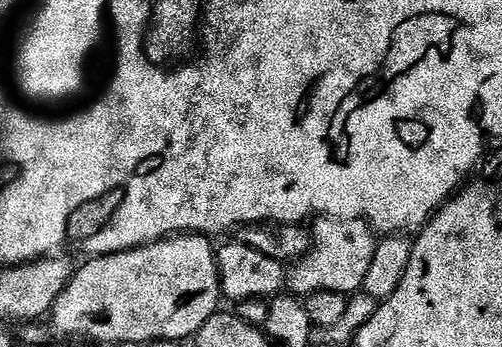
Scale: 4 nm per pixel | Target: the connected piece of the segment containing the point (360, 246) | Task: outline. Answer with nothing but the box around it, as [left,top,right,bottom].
[288,216,378,296]

